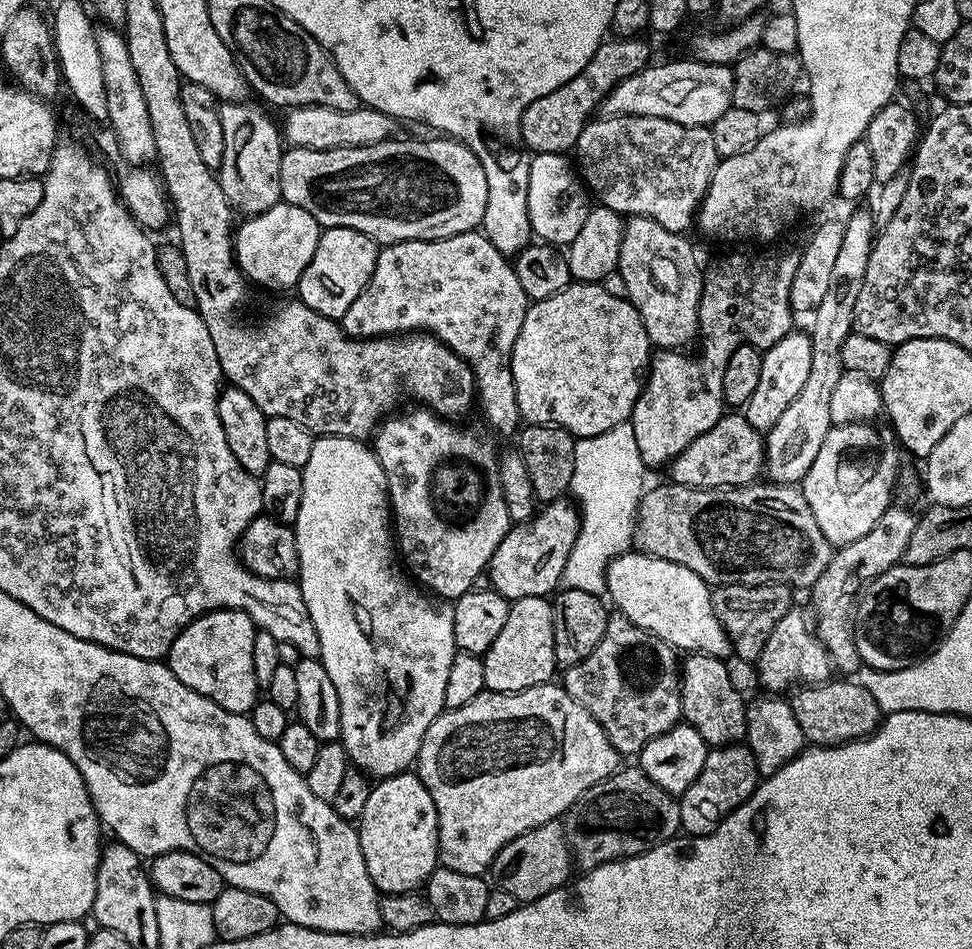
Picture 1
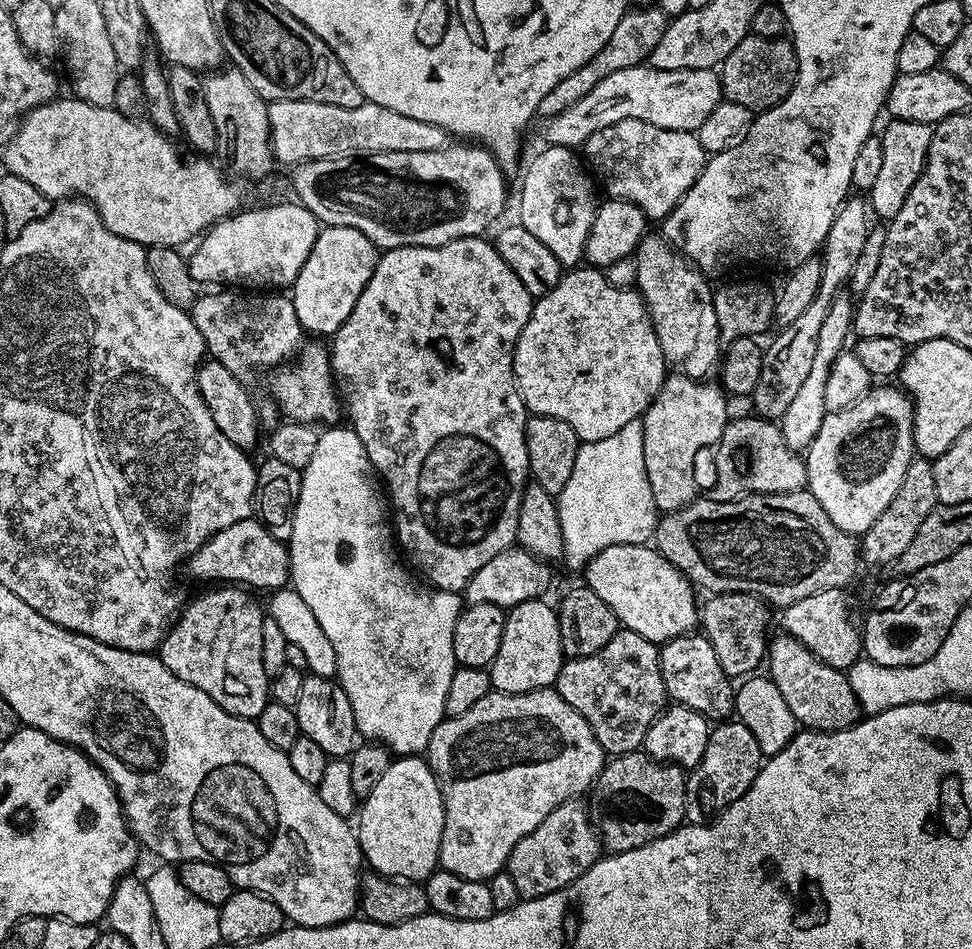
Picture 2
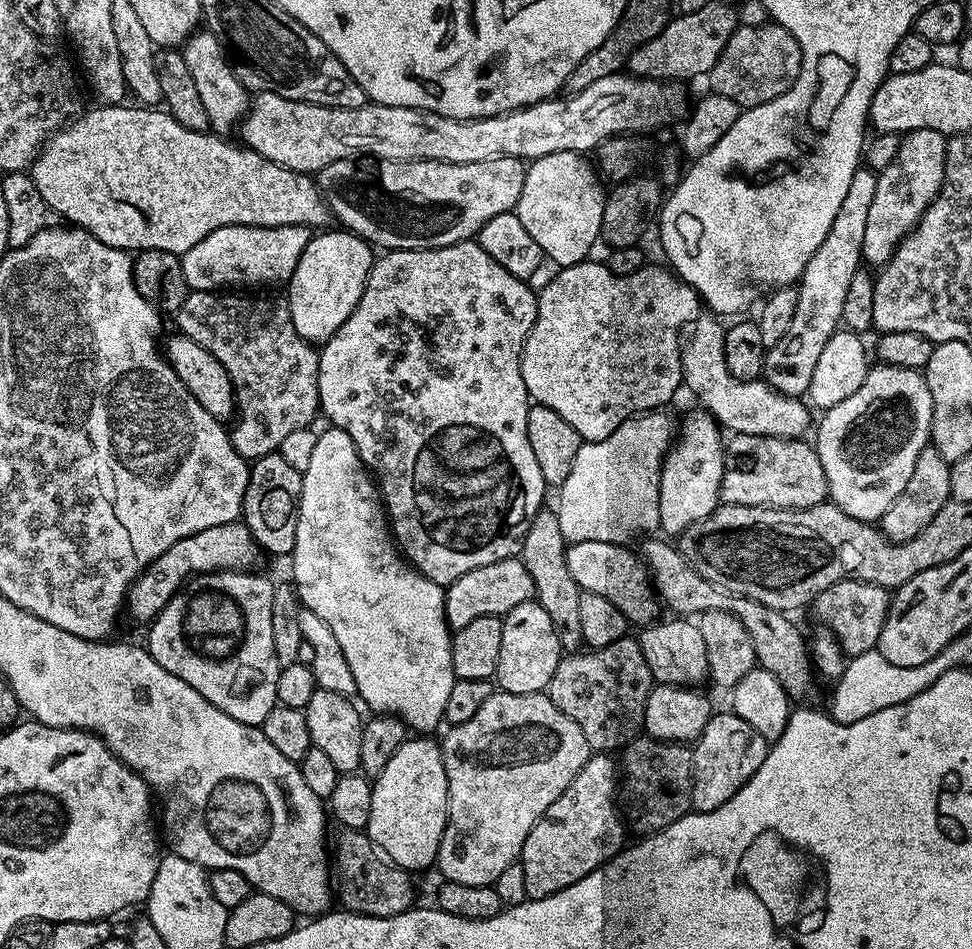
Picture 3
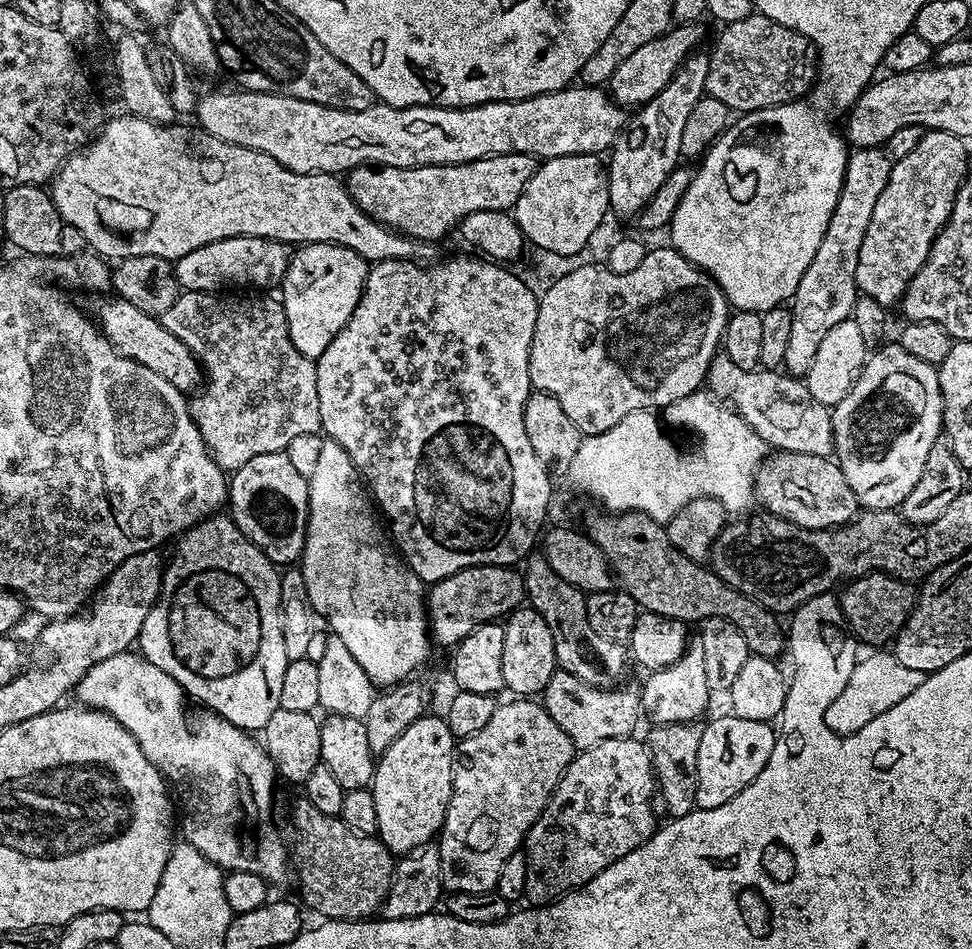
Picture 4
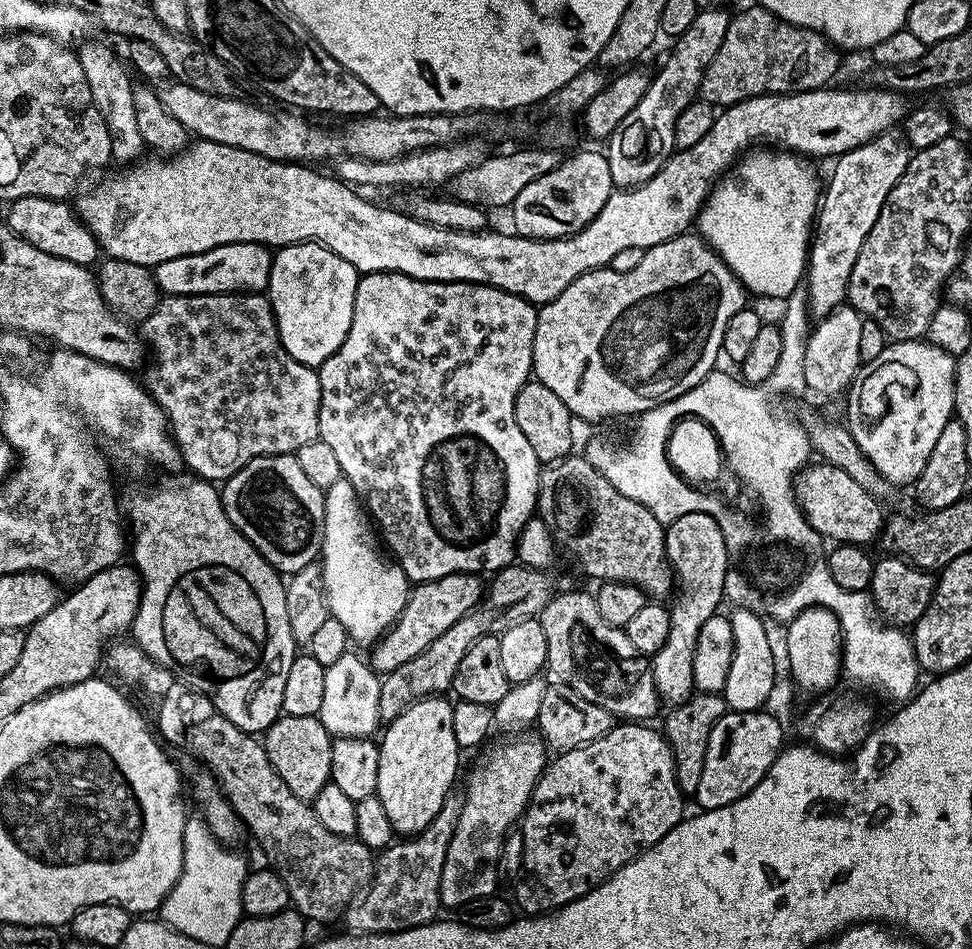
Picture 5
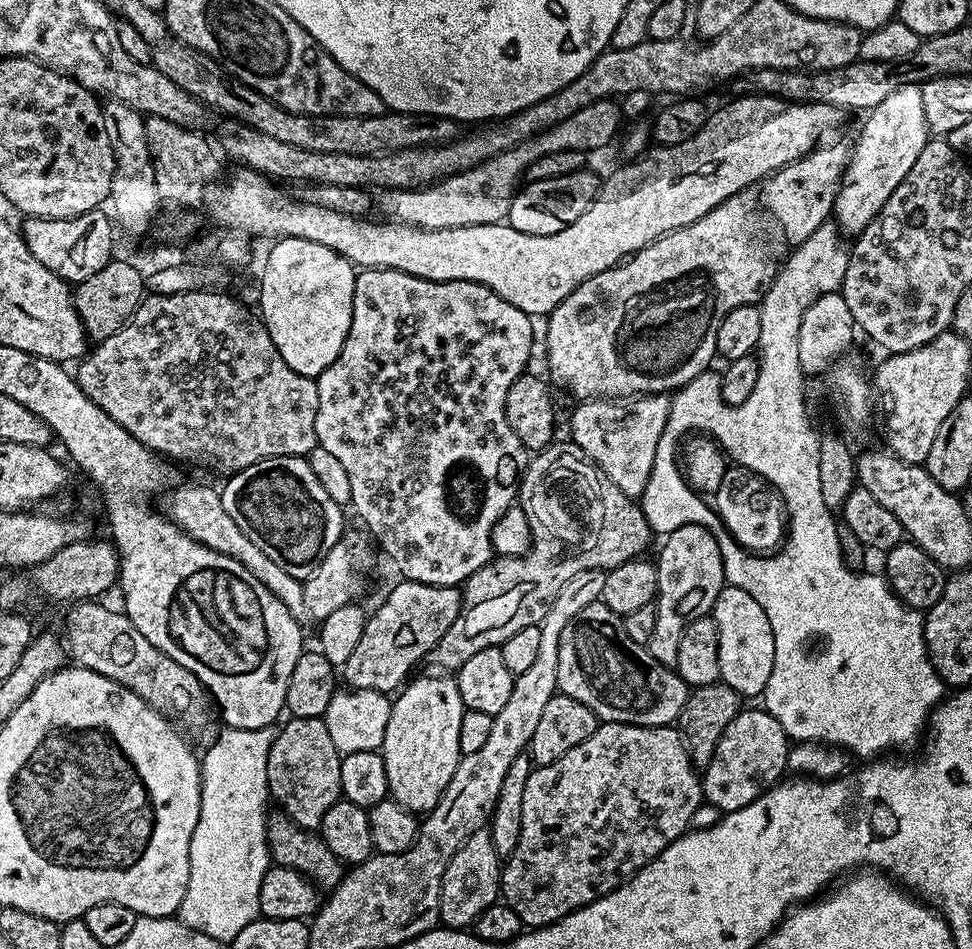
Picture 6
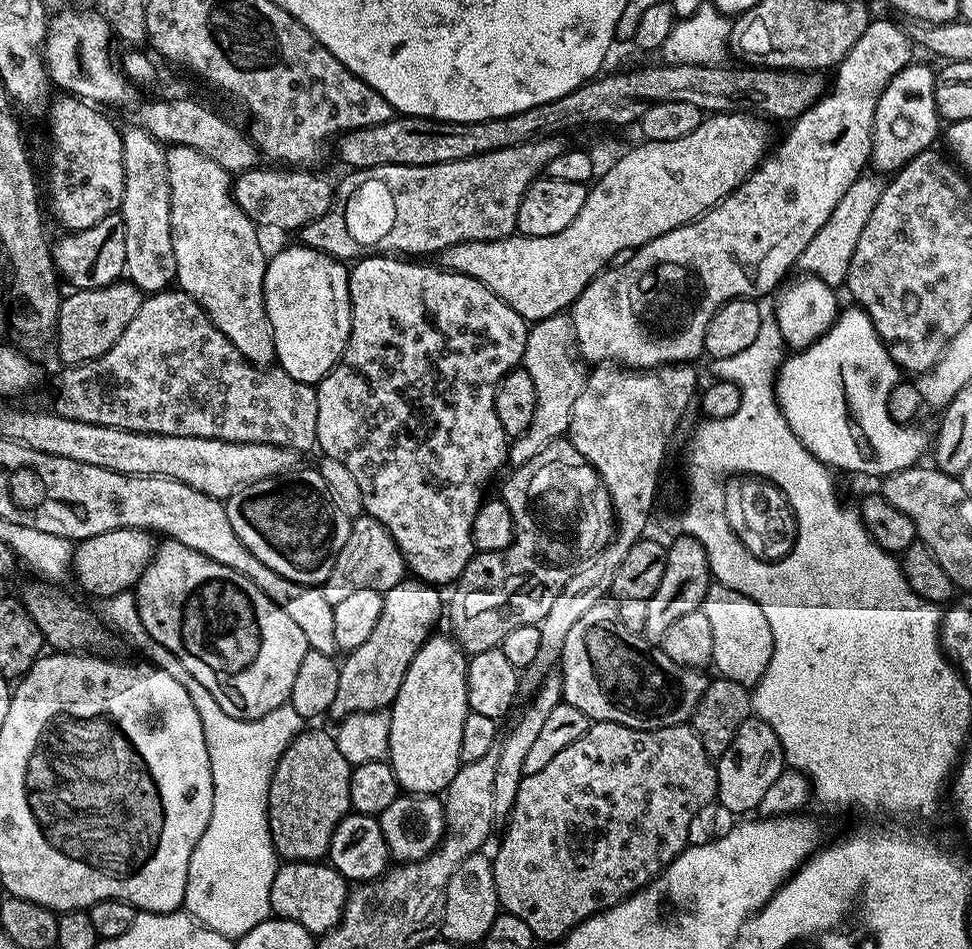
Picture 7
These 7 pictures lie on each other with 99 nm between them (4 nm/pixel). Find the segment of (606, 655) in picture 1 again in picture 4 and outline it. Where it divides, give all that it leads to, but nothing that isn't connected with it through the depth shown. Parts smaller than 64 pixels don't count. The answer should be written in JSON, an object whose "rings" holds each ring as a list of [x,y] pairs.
{"rings":[[[557,670],[546,682],[542,693],[544,708],[570,734],[573,745],[583,750],[600,744],[610,738],[632,736],[635,733],[636,723],[642,720],[640,693],[635,687],[624,688],[617,686],[611,690],[607,688],[592,688],[586,682],[574,678],[574,674]]]}

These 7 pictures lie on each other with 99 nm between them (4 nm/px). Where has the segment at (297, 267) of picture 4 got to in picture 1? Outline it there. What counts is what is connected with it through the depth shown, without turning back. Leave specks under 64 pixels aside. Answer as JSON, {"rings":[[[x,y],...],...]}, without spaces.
{"rings":[[[324,228],[320,234],[318,250],[314,250],[314,258],[310,258],[310,266],[306,266],[298,285],[300,303],[310,306],[310,310],[318,314],[339,321],[346,310],[350,310],[350,302],[354,302],[354,298],[362,294],[366,282],[370,282],[370,274],[374,274],[379,253],[376,241],[358,230]]]}

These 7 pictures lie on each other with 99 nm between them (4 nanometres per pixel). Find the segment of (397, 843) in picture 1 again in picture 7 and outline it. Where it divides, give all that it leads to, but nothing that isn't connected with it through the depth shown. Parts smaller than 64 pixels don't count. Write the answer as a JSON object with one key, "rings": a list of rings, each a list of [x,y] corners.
{"rings":[[[433,635],[414,654],[410,670],[402,678],[396,701],[390,706],[388,760],[405,793],[434,796],[450,786],[460,769],[462,722],[468,717],[466,698],[466,653],[455,639]]]}

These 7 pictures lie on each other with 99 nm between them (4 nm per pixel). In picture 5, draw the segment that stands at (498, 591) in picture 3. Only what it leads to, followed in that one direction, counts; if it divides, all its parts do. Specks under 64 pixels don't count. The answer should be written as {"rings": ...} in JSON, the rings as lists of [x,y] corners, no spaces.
{"rings":[[[459,572],[458,574],[446,574],[446,578],[426,580],[417,583],[409,591],[408,601],[402,610],[402,614],[392,623],[391,628],[371,645],[370,663],[377,674],[383,674],[402,666],[402,662],[410,662],[410,658],[422,654],[434,638],[442,638],[454,622],[467,616],[484,599],[486,584],[479,575],[471,572]]]}

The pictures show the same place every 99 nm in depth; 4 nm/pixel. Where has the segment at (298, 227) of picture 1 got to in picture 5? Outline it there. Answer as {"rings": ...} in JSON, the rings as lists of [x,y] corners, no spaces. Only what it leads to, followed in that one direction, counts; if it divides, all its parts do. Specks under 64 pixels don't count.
{"rings":[[[227,244],[202,254],[186,254],[155,265],[156,285],[164,296],[205,296],[219,292],[260,294],[270,282],[273,253],[263,244]]]}

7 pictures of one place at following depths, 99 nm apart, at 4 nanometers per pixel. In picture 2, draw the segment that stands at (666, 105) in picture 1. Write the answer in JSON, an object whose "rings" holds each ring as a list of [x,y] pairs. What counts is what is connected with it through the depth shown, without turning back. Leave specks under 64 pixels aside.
{"rings":[[[651,66],[614,70],[610,78],[602,78],[586,98],[578,98],[557,116],[549,116],[544,123],[545,145],[579,149],[594,134],[614,122],[626,118],[638,118],[650,122],[650,126],[662,126],[666,130],[696,132],[706,122],[714,106],[722,99],[719,75],[713,69],[702,70],[658,70]]]}

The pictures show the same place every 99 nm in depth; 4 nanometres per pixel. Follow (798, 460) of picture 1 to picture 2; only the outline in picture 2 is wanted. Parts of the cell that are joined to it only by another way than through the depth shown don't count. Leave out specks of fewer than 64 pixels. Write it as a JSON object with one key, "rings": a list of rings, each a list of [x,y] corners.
{"rings":[[[847,294],[832,297],[830,310],[826,314],[825,321],[822,322],[821,329],[818,330],[818,350],[814,350],[814,363],[810,365],[810,374],[806,377],[806,382],[802,382],[802,387],[798,389],[794,402],[786,406],[784,415],[778,420],[780,432],[791,448],[808,449],[814,442],[818,430],[822,430],[824,417],[830,411],[826,406],[826,380],[830,378],[830,370],[834,362],[839,358],[841,352],[845,351],[847,344],[844,343],[847,342],[848,335],[851,337],[853,332],[854,300],[851,300]]]}

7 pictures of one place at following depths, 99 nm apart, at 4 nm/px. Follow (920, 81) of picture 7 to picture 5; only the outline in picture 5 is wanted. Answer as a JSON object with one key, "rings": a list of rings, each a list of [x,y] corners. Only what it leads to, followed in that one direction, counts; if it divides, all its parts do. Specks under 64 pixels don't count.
{"rings":[[[891,130],[883,132],[881,136],[875,136],[869,144],[863,144],[842,154],[835,161],[836,169],[833,170],[829,180],[827,177],[826,187],[822,192],[822,203],[814,221],[814,239],[810,244],[806,269],[806,299],[808,311],[813,317],[826,317],[845,303],[850,282],[850,270],[854,270],[854,262],[858,262],[862,242],[866,238],[866,234],[870,230],[874,230],[874,222],[878,222],[878,214],[882,210],[890,190],[894,190],[898,178],[902,178],[902,174],[906,170],[909,155],[910,149],[907,140],[902,138],[899,131]]]}

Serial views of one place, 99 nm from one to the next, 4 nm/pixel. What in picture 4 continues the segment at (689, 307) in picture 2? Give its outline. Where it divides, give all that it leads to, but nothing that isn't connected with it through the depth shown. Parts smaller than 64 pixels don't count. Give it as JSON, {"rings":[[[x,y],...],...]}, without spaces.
{"rings":[[[720,350],[708,364],[706,388],[715,399],[738,413],[769,449],[827,457],[833,455],[829,405],[818,402],[803,379],[780,370],[742,370],[742,366],[734,366],[734,362],[730,362],[730,358]]]}

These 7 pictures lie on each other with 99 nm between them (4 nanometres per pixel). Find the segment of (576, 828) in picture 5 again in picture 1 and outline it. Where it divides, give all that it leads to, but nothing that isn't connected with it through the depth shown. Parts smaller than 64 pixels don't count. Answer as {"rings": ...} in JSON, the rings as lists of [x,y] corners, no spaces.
{"rings":[[[551,820],[542,826],[534,826],[534,830],[526,830],[526,834],[502,846],[494,858],[490,876],[495,887],[506,890],[506,894],[514,894],[516,901],[534,902],[565,887],[573,875],[571,872],[574,872],[574,861],[572,851],[568,849],[563,823]]]}

